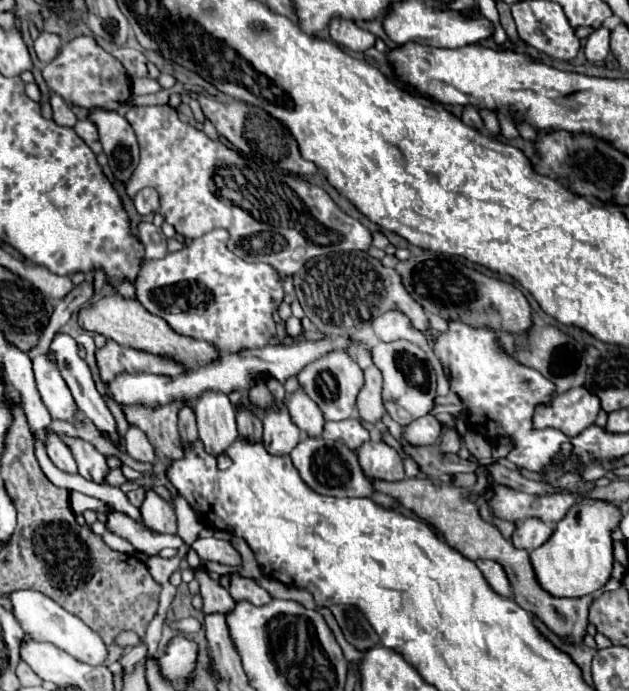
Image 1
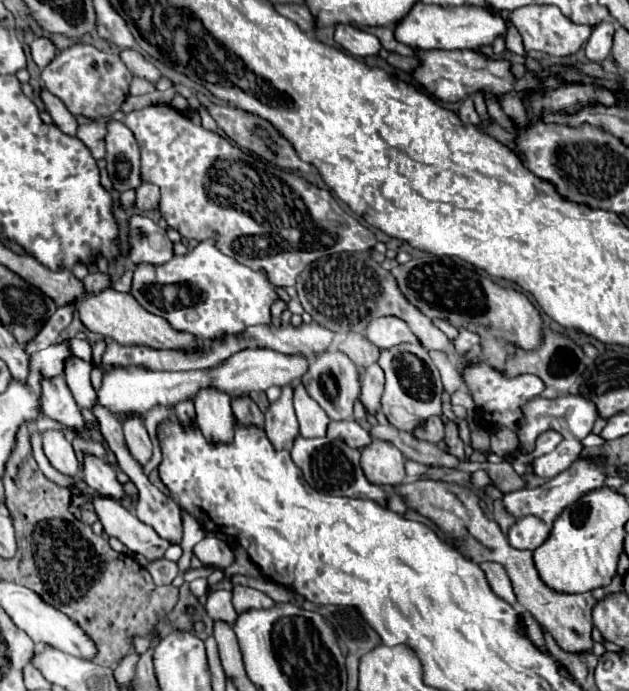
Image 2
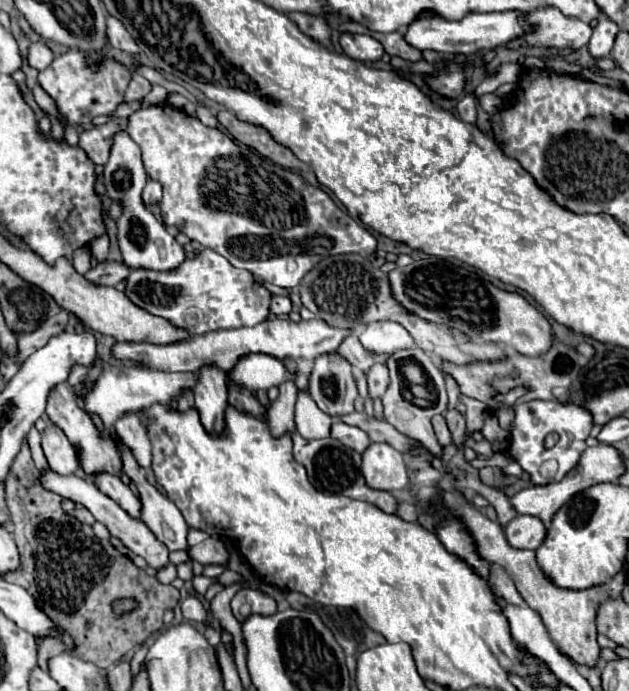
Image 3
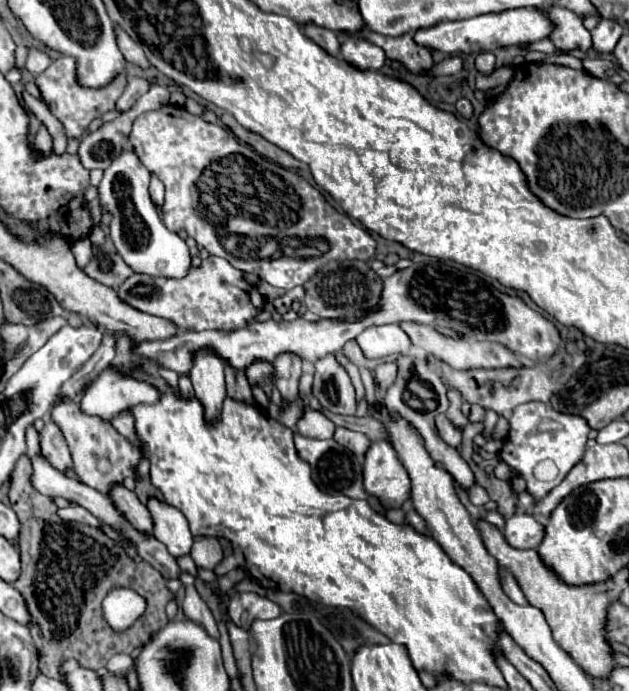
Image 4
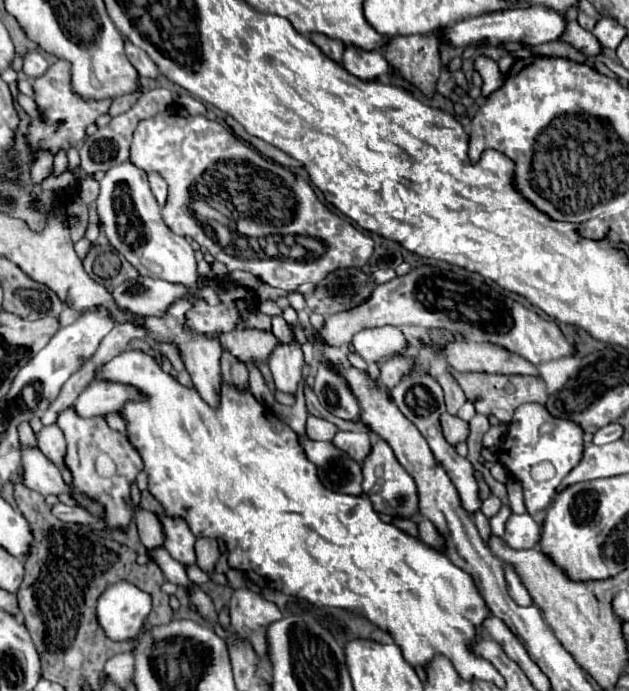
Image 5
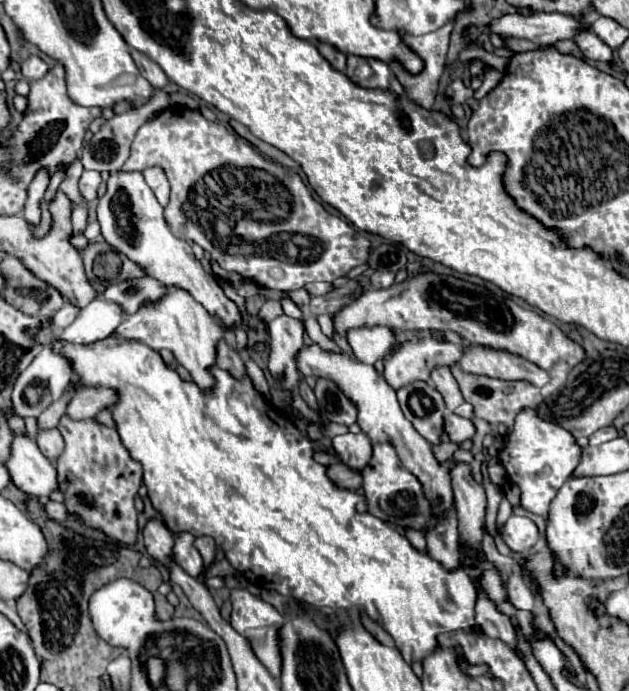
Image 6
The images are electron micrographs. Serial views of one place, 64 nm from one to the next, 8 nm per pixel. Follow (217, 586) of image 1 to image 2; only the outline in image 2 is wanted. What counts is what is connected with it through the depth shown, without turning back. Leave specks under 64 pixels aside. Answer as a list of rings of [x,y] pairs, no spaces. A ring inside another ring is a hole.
[[[210,588],[206,590],[208,594],[208,600],[206,600],[206,614],[212,618],[212,620],[224,620],[228,624],[234,624],[236,620],[236,612],[234,612],[234,606],[232,606],[232,594],[228,590],[218,590],[218,592],[212,592]]]

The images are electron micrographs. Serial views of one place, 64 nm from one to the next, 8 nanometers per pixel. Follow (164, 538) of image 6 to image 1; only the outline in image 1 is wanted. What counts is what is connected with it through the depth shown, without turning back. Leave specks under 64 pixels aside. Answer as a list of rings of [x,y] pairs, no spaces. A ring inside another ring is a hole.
[[[62,436],[62,442],[70,448],[76,464],[78,464],[78,472],[94,482],[102,482],[106,472],[108,472],[108,464],[106,458],[86,440],[82,438],[72,438],[72,436]]]

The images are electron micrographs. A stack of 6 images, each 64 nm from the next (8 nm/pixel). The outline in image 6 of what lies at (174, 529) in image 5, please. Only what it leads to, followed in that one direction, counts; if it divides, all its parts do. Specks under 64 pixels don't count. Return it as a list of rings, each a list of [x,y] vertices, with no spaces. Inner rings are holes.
[[[176,532],[174,534],[174,560],[194,578],[204,572],[202,556],[194,548],[194,536],[190,532]]]

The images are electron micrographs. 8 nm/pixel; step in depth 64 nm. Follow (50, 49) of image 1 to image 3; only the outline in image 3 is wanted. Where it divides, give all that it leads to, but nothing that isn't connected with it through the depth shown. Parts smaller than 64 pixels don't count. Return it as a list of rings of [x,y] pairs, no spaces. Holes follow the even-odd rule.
[[[42,40],[30,44],[30,48],[28,48],[28,62],[30,62],[32,68],[44,70],[52,60],[54,60],[54,52]]]

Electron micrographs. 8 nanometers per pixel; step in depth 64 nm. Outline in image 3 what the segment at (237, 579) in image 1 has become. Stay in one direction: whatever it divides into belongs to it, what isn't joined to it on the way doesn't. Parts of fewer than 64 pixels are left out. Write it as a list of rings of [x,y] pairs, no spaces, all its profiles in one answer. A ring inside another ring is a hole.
[[[242,588],[232,598],[232,612],[238,622],[244,622],[250,614],[274,614],[276,602],[258,590]]]

